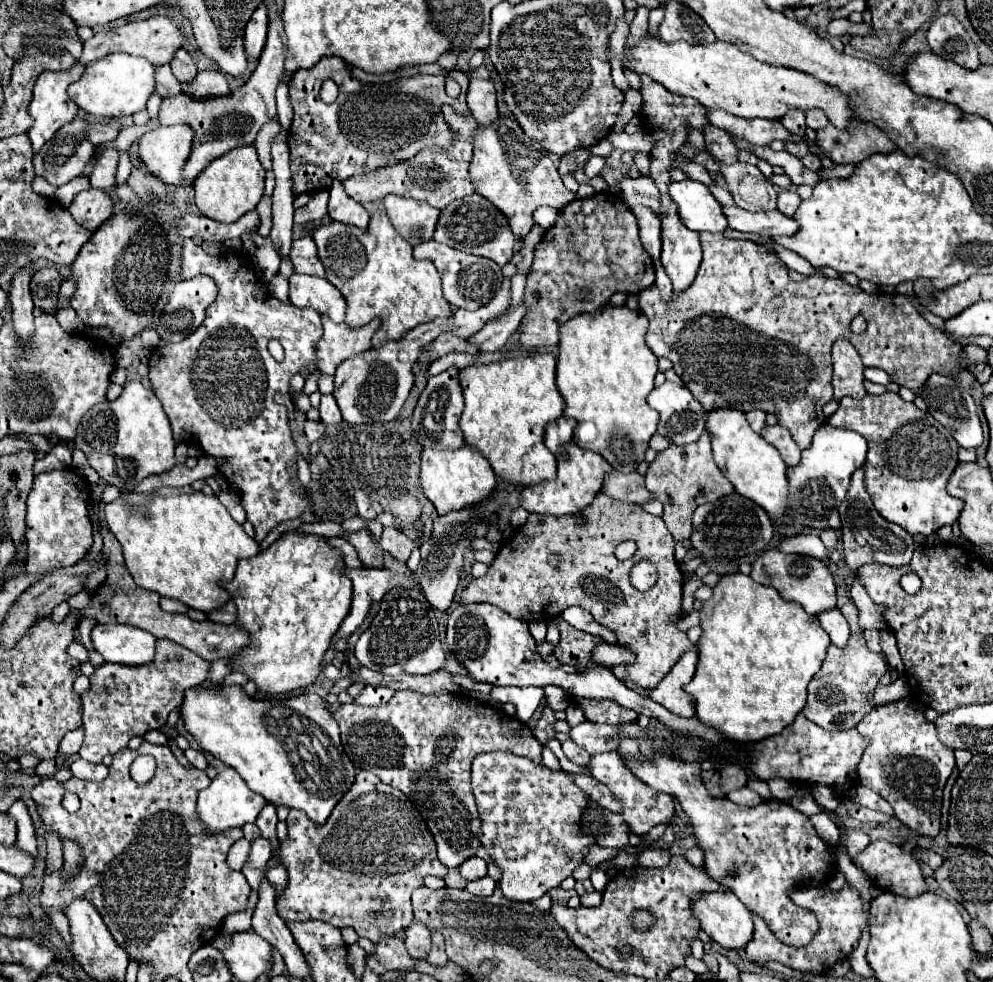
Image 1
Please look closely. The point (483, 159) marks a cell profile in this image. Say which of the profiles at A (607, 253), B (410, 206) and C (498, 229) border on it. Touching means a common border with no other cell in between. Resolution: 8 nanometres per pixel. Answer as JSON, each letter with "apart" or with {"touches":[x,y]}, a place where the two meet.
{"A":{"touches":[567,204]},"B":"apart","C":{"touches":[500,212]}}

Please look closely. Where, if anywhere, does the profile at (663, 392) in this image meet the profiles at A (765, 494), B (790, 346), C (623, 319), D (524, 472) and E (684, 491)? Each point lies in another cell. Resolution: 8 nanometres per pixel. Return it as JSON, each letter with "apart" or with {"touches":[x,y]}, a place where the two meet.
{"A":{"touches":[705,420]},"B":{"touches":[693,396]},"C":{"touches":[653,408]},"D":"apart","E":{"touches":[690,443]}}

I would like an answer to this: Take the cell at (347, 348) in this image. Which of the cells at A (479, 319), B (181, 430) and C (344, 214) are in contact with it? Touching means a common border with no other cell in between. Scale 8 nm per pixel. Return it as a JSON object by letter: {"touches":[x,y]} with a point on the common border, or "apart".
{"A":{"touches":[350,357]},"B":{"touches":[318,339]},"C":"apart"}

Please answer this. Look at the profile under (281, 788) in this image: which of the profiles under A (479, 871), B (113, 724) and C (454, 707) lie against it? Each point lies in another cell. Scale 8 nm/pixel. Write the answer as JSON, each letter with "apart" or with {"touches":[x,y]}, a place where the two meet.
{"A":"apart","B":{"touches":[189,688]},"C":{"touches":[342,743]}}

